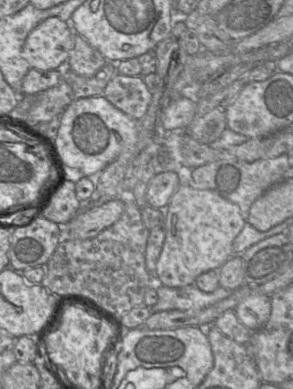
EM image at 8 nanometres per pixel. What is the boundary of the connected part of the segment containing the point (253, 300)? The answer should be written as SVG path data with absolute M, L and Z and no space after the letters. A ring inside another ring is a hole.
M254 292L244 298L234 309L238 320L251 332L262 328L270 318L271 297Z

